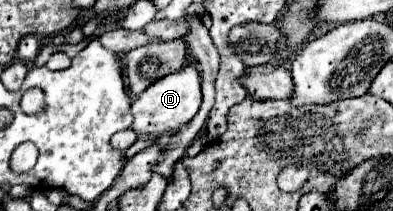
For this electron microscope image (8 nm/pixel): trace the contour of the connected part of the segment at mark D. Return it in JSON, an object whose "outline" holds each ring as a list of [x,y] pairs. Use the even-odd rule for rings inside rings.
{"outline":[[[184,66],[180,72],[164,76],[152,86],[148,86],[138,96],[138,100],[132,102],[132,116],[134,116],[132,130],[136,134],[160,134],[164,130],[178,130],[196,116],[200,102],[202,102],[200,74],[194,66]]]}

